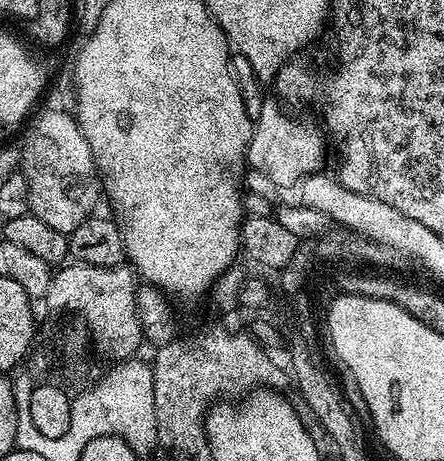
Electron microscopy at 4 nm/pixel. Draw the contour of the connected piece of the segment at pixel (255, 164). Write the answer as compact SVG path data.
M279 104L268 105L254 121L252 138L248 144L247 164L253 170L285 187L307 177L309 173L321 168L320 160L324 157L324 145L316 133L311 133L304 125L295 125Z

